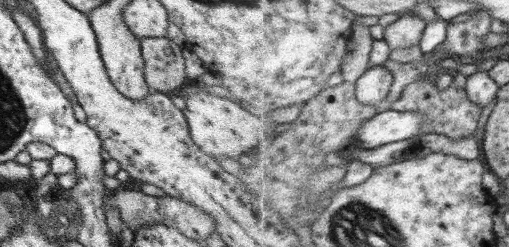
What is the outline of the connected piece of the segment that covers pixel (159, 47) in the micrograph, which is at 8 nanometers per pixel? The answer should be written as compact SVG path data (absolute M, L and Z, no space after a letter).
M167 37L142 38L140 39L140 45L142 57L144 58L144 77L151 90L154 92L166 92L184 87L187 75L185 74L185 63L181 53L183 47Z

